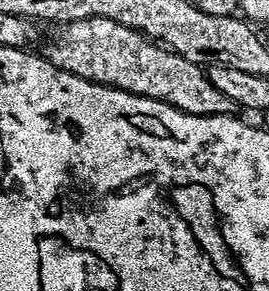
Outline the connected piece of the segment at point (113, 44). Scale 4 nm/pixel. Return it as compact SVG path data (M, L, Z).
M88 17L84 21L61 24L55 31L58 32L51 37L50 44L44 50L44 58L76 77L133 95L159 99L193 115L228 115L235 110L234 102L220 93L215 85L208 85L208 81L194 79L192 73L186 73L186 60L180 61L180 55L172 51L172 57L168 57L169 47L154 42L147 35L141 35L136 29L128 29L128 25L120 25L120 21L108 21L108 17Z

